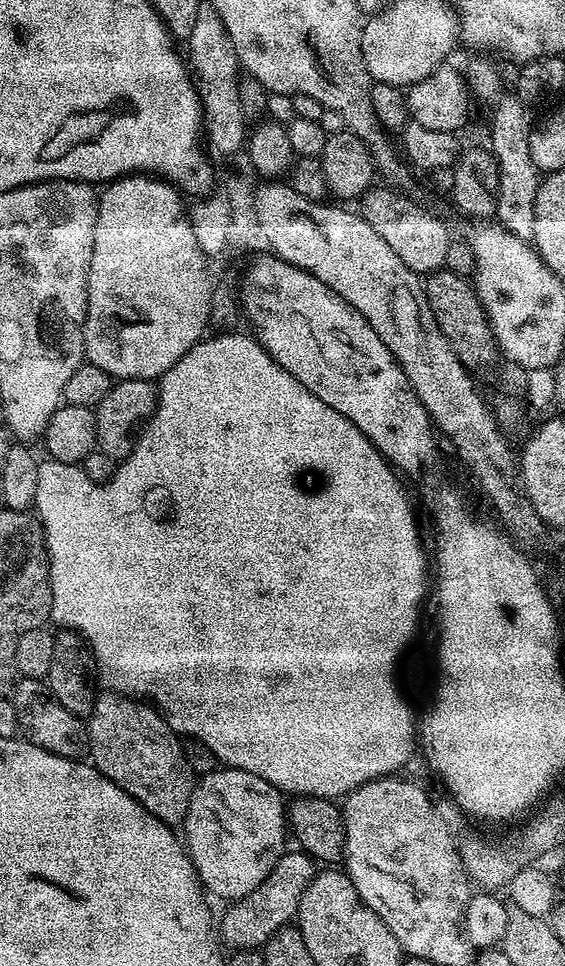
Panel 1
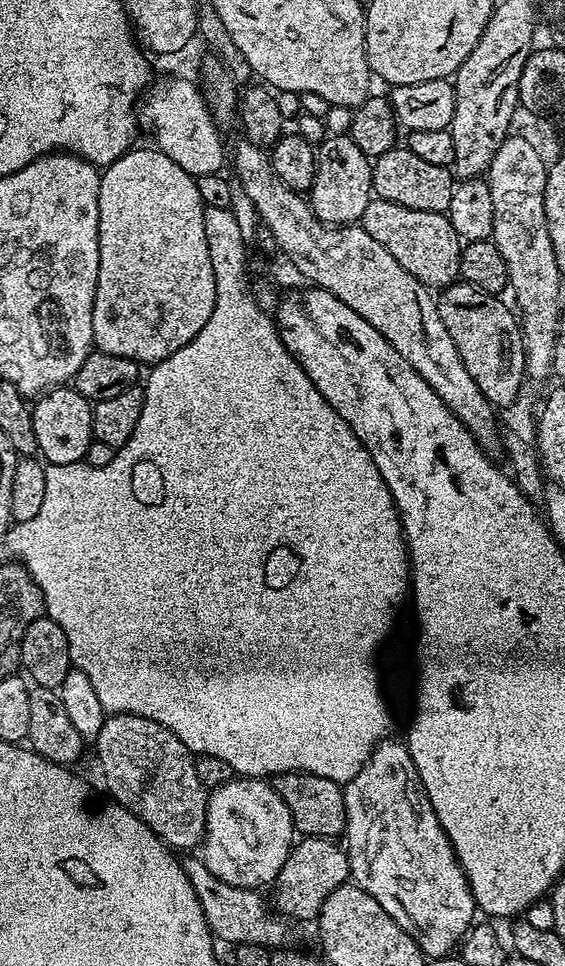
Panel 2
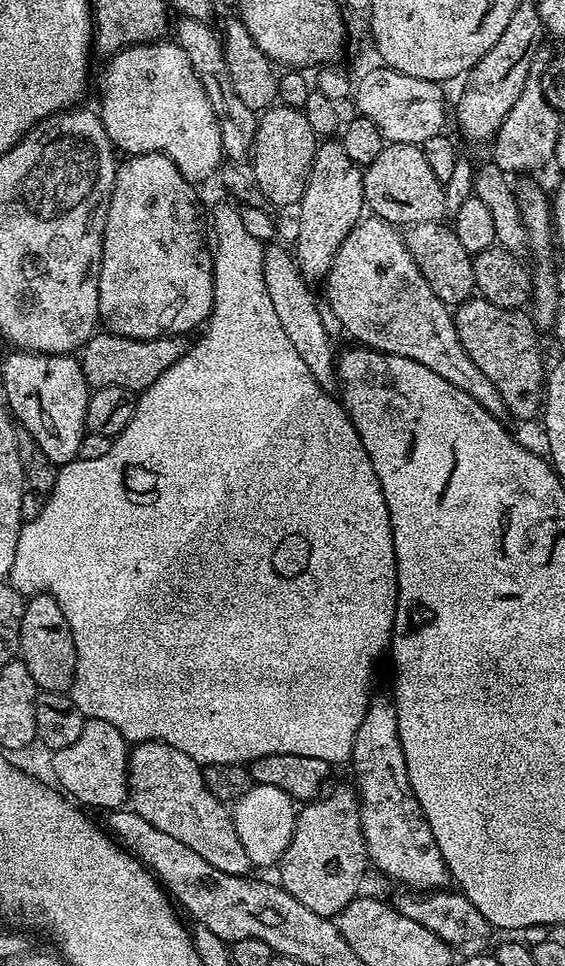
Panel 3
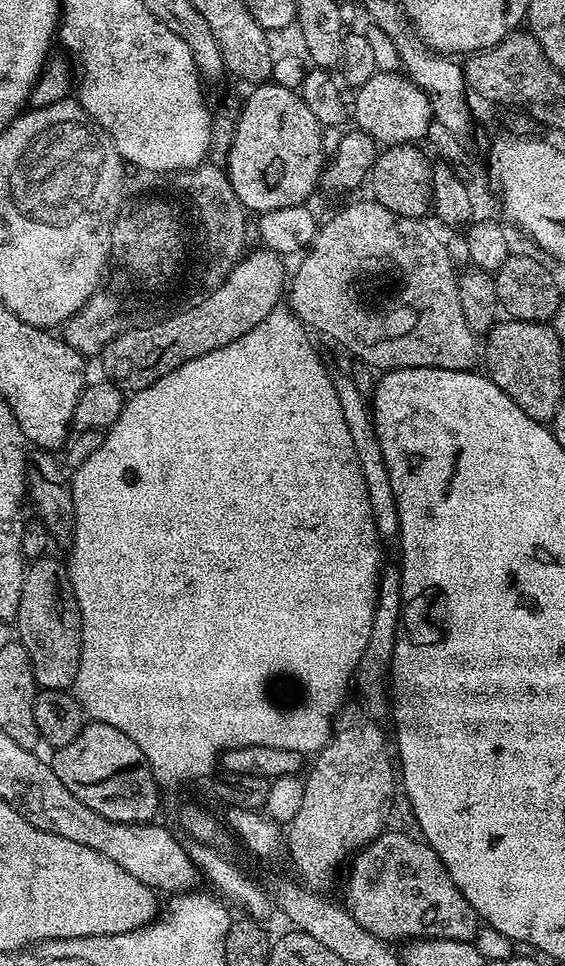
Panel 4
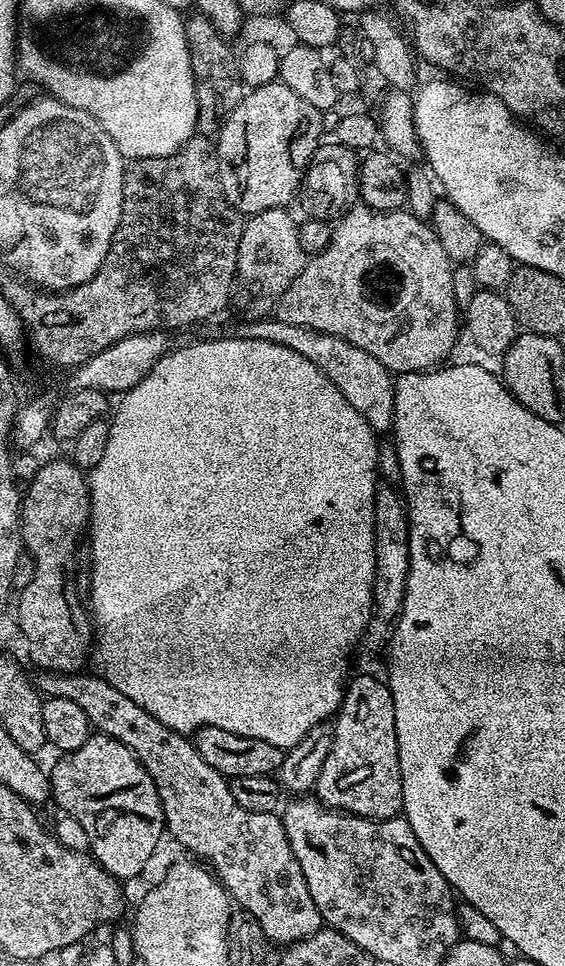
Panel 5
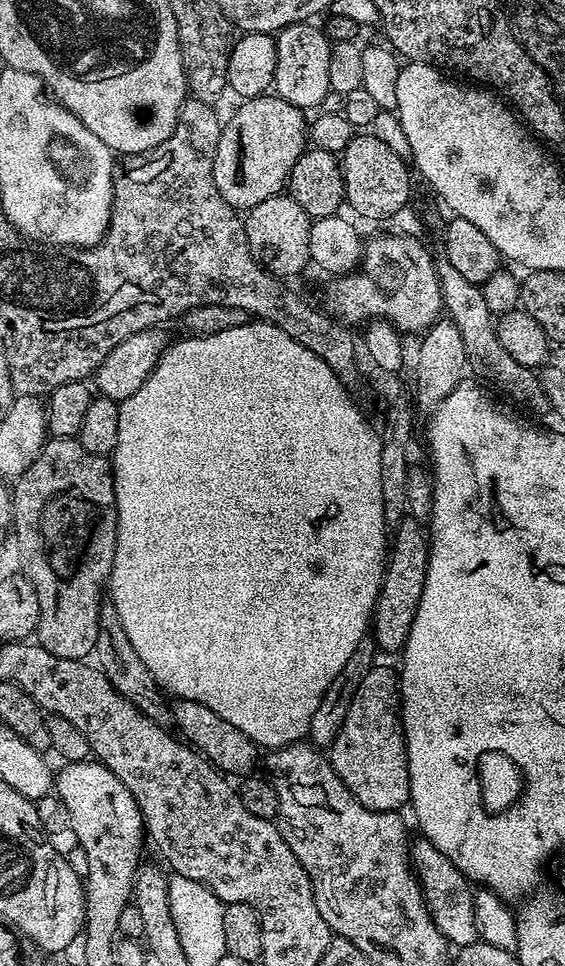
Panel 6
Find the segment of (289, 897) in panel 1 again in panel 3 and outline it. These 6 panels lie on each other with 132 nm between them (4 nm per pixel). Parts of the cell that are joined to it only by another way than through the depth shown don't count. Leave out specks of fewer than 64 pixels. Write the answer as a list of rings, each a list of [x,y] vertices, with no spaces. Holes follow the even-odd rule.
[[[355,787],[336,788],[330,792],[305,803],[297,811],[293,837],[278,863],[278,883],[298,898],[302,906],[314,910],[314,914],[336,918],[346,905],[361,895],[360,883],[370,872],[370,861]]]

